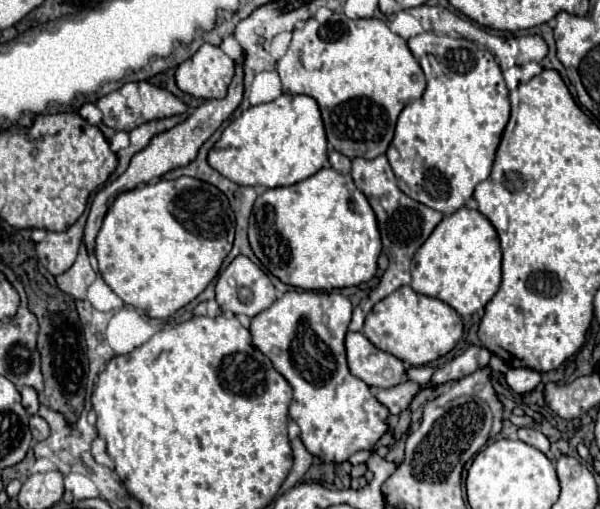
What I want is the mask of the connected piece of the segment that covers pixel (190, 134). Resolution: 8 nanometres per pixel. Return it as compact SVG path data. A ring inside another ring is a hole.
M243 57L237 61L235 77L233 77L233 81L231 81L231 85L229 85L229 93L227 93L225 99L205 101L205 103L199 105L183 123L175 125L173 129L169 129L169 131L165 131L165 133L161 133L161 135L155 135L155 137L151 139L149 147L145 147L143 151L139 151L139 153L131 159L127 171L125 171L121 177L117 177L113 183L109 183L109 185L105 185L101 191L97 191L97 195L93 197L91 209L89 209L89 217L87 217L87 223L85 223L85 237L83 237L89 255L93 255L95 237L97 237L97 233L99 233L99 227L101 227L101 223L103 223L103 217L105 217L107 209L111 207L111 203L115 201L115 197L117 197L119 193L129 191L129 189L135 189L137 185L149 183L151 179L161 177L161 175L165 175L165 173L171 171L171 169L185 167L187 163L191 163L191 161L197 157L199 147L201 147L201 145L215 133L215 129L237 109L237 105L239 105L241 99L243 99L243 71L241 71L241 63L243 63Z

